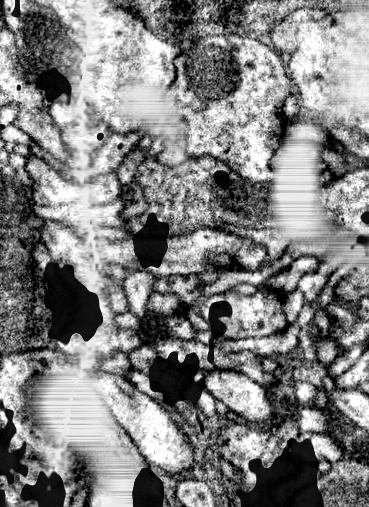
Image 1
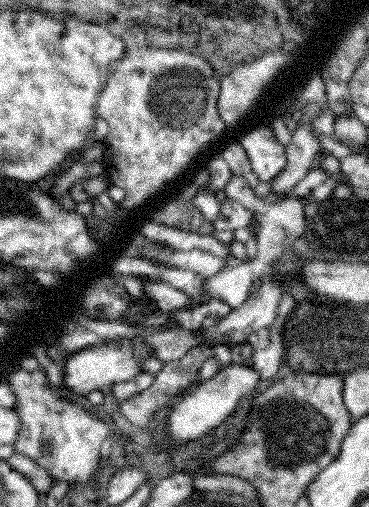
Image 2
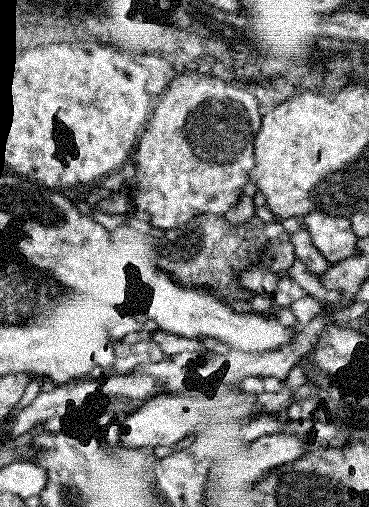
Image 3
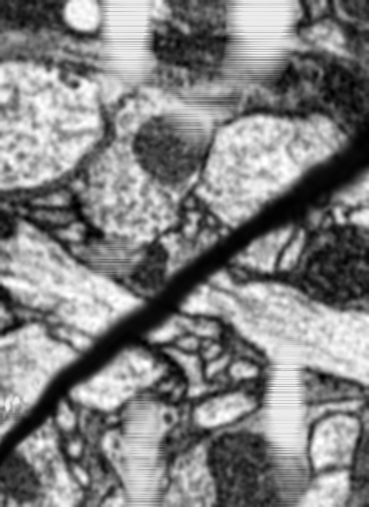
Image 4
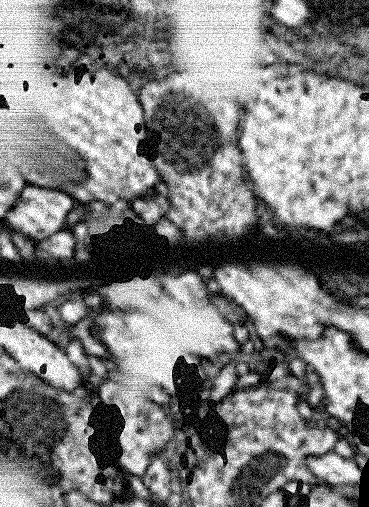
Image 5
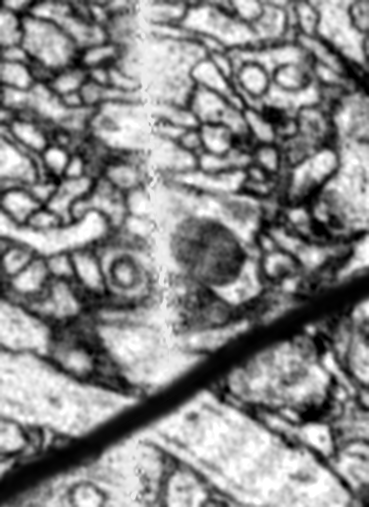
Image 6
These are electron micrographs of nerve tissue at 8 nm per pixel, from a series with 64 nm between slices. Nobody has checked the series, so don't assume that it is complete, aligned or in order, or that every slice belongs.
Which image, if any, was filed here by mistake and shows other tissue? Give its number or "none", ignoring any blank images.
6

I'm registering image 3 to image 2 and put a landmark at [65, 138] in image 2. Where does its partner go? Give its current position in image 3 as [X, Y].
[96, 155]

